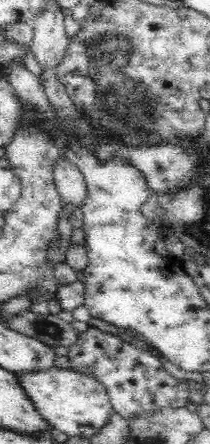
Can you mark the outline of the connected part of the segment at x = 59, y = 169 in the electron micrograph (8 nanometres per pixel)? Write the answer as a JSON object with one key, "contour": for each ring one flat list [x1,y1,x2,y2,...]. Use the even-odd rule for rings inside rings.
{"contour":[[64,157,54,163,53,181,62,201,81,205,86,199,86,183,80,170]]}

